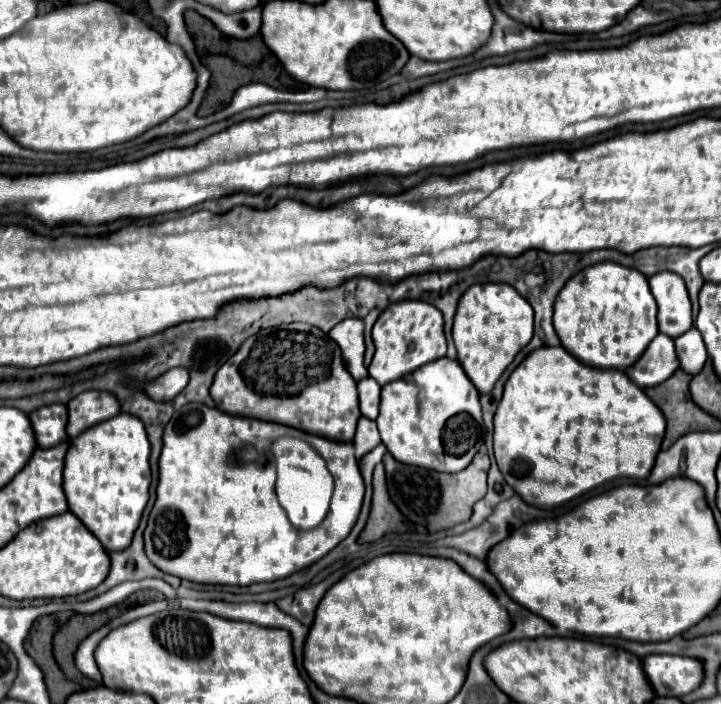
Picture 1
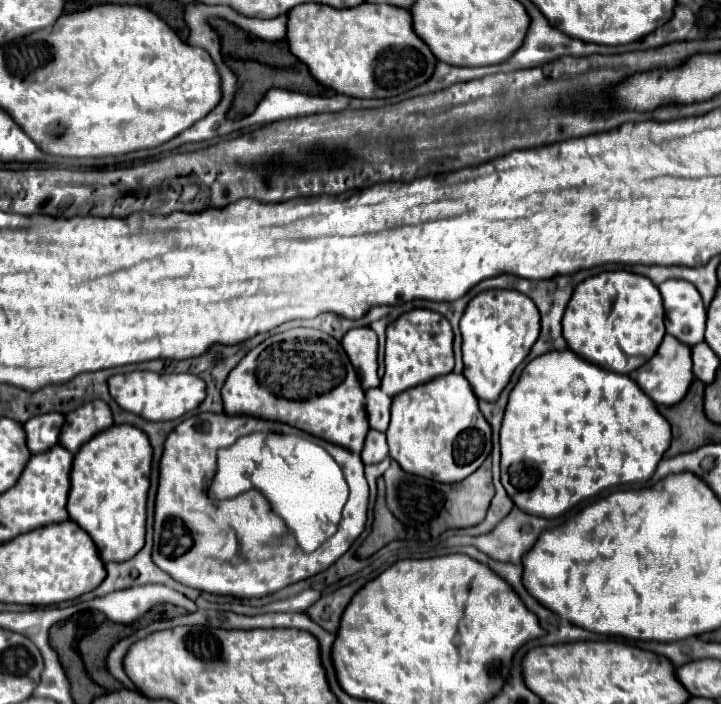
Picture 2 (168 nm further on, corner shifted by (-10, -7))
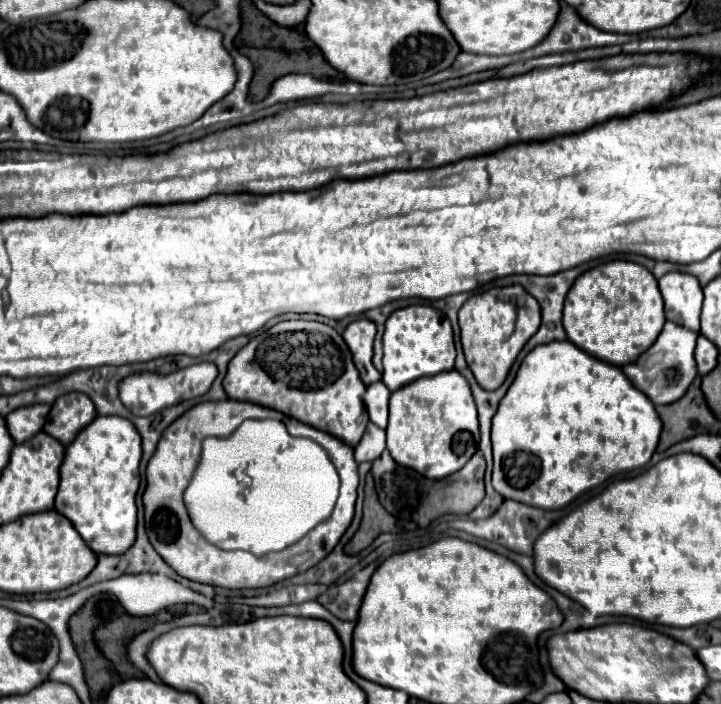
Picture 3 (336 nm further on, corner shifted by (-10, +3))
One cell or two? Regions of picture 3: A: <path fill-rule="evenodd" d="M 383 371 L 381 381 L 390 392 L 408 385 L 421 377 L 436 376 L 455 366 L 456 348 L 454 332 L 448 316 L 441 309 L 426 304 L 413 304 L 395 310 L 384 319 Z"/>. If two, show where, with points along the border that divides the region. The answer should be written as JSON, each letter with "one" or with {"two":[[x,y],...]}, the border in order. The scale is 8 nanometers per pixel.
{"A":"one"}

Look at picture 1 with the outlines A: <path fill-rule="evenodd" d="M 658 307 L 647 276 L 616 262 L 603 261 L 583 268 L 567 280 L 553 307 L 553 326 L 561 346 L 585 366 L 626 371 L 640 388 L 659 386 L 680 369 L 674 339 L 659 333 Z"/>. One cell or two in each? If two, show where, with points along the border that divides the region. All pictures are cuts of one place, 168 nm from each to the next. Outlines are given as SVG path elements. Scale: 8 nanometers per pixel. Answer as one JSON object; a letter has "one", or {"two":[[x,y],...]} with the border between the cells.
{"A":{"two":[[658,332],[634,363],[626,370]]}}

